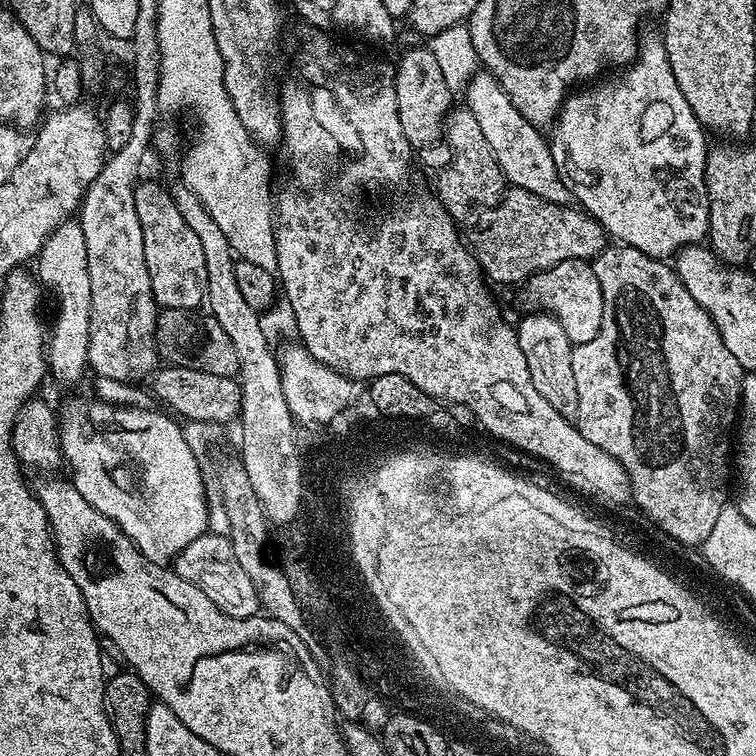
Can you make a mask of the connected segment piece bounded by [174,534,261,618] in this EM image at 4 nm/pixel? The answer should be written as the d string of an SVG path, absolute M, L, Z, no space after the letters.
M205 534L194 538L186 550L182 550L176 555L174 561L174 571L186 582L194 582L226 614L234 618L250 618L261 611L260 599L254 588L254 582L250 582L250 577L246 575L246 570L238 562L238 557L234 555L232 541L224 534Z

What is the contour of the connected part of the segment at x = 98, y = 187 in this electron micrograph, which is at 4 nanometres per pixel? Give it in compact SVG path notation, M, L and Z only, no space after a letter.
M134 116L133 133L121 150L112 152L88 187L78 209L85 235L87 274L90 276L91 312L88 365L91 371L116 382L149 377L159 365L156 320L159 312L146 268L142 228L134 205L134 188L141 179L146 154L151 149L156 124Z

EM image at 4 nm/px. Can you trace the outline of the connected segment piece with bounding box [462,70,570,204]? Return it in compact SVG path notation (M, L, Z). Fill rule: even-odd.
M477 70L463 89L466 106L470 114L474 114L482 135L486 137L498 166L502 170L505 181L511 187L530 190L530 194L538 194L538 198L546 198L546 202L567 204L570 200L568 186L562 182L558 174L558 166L554 162L554 154L537 125L531 124L522 114L518 114L518 106L510 102L506 90L502 90L499 82L486 70Z

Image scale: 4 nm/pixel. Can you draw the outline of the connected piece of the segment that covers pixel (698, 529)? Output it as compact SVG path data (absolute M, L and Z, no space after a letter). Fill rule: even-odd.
M616 242L600 251L591 261L591 266L594 270L594 278L598 278L598 286L602 286L602 326L598 326L598 334L594 334L590 342L575 345L572 350L574 383L578 385L575 426L582 434L582 438L606 450L606 454L610 454L624 467L630 478L632 500L638 508L653 512L656 520L663 524L664 528L668 528L669 532L679 537L680 546L688 546L688 544L703 546L706 538L710 538L710 530L714 530L714 521L718 518L718 514L722 514L722 510L730 500L730 492L728 496L730 445L734 440L734 425L738 420L740 391L746 375L745 370L738 362L738 358L730 354L726 342L722 342L722 334L718 326L714 326L710 314L702 310L702 306L694 302L690 290L682 286L675 267L671 263L655 256L648 256L642 250L630 247L629 244Z

